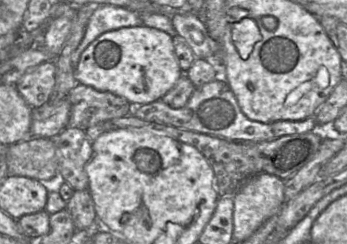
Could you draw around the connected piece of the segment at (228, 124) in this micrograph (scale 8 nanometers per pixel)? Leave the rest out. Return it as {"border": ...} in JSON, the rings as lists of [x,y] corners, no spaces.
{"border":[[[221,76],[201,87],[195,88],[182,108],[173,109],[160,100],[143,106],[134,106],[129,116],[151,123],[221,138],[229,142],[268,142],[282,136],[312,132],[316,127],[314,117],[301,121],[278,121],[269,124],[247,119],[241,112],[228,84]]]}

